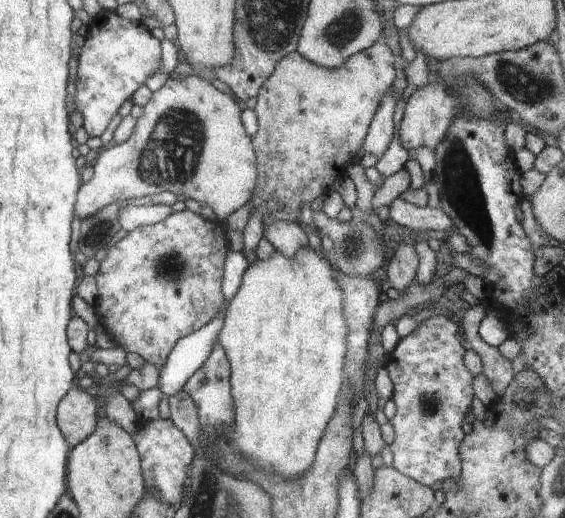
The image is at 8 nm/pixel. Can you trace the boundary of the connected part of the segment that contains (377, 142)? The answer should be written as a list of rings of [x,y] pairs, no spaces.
[[[387,92],[371,120],[370,128],[368,128],[363,144],[366,153],[382,156],[386,152],[394,136],[392,114],[394,114],[396,104],[397,101],[394,99],[393,92]]]

